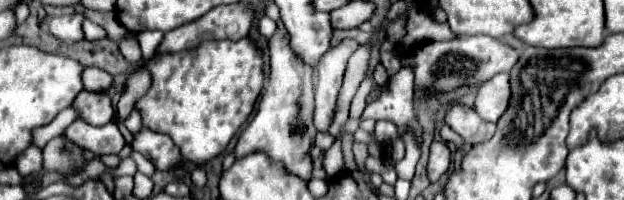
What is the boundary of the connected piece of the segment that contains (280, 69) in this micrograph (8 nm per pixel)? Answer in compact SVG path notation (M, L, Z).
M278 22L278 32L270 38L270 64L272 64L272 72L266 90L260 98L258 114L242 130L234 156L238 160L252 152L264 152L272 162L282 162L288 174L308 182L312 178L310 148L316 136L316 128L312 124L312 110L314 110L312 74L316 70L312 66L302 64L296 58L296 54L290 50L288 32L284 30L282 22Z

